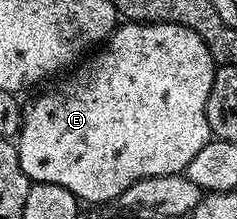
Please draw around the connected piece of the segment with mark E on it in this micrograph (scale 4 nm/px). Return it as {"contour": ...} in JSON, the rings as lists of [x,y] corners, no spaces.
{"contour":[[[123,21],[104,48],[95,49],[67,73],[71,74],[63,82],[25,107],[16,139],[20,166],[31,183],[60,184],[83,203],[113,203],[136,180],[181,174],[192,156],[212,138],[206,105],[215,69],[214,58],[196,32],[180,24],[151,26],[149,22]]]}

